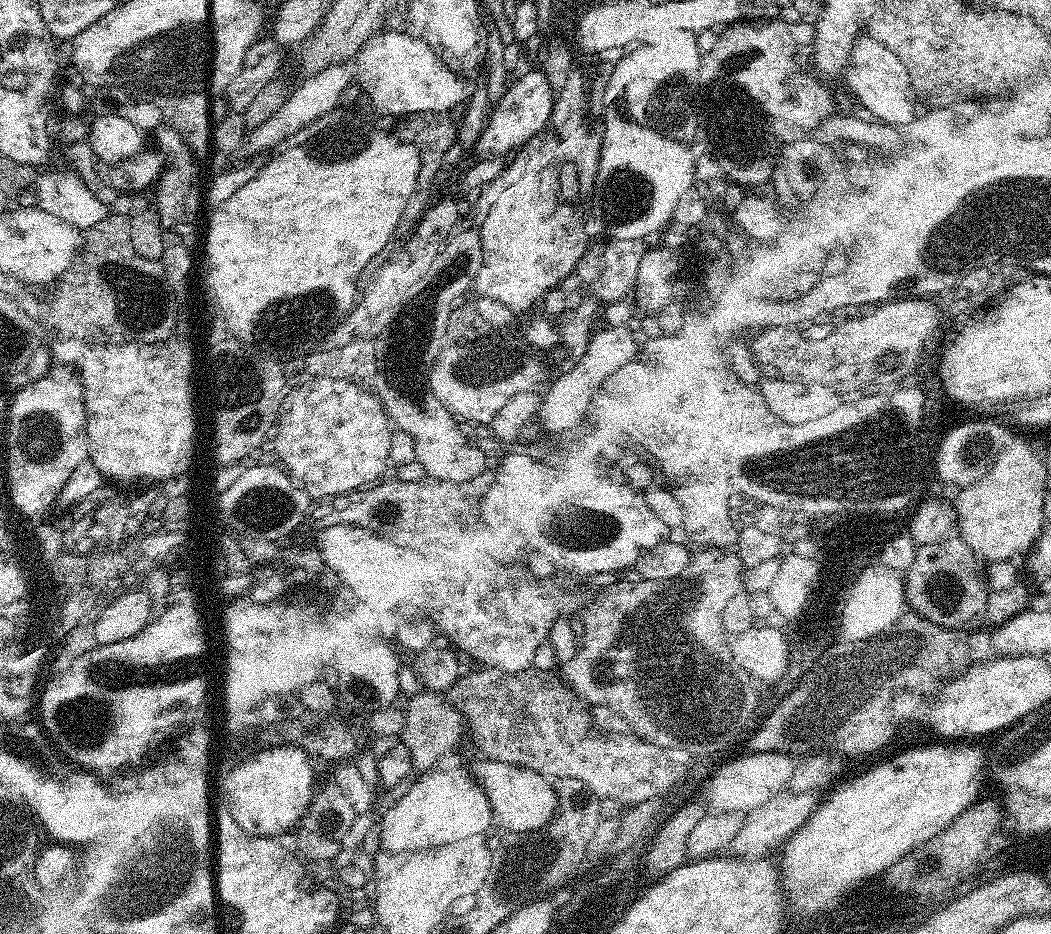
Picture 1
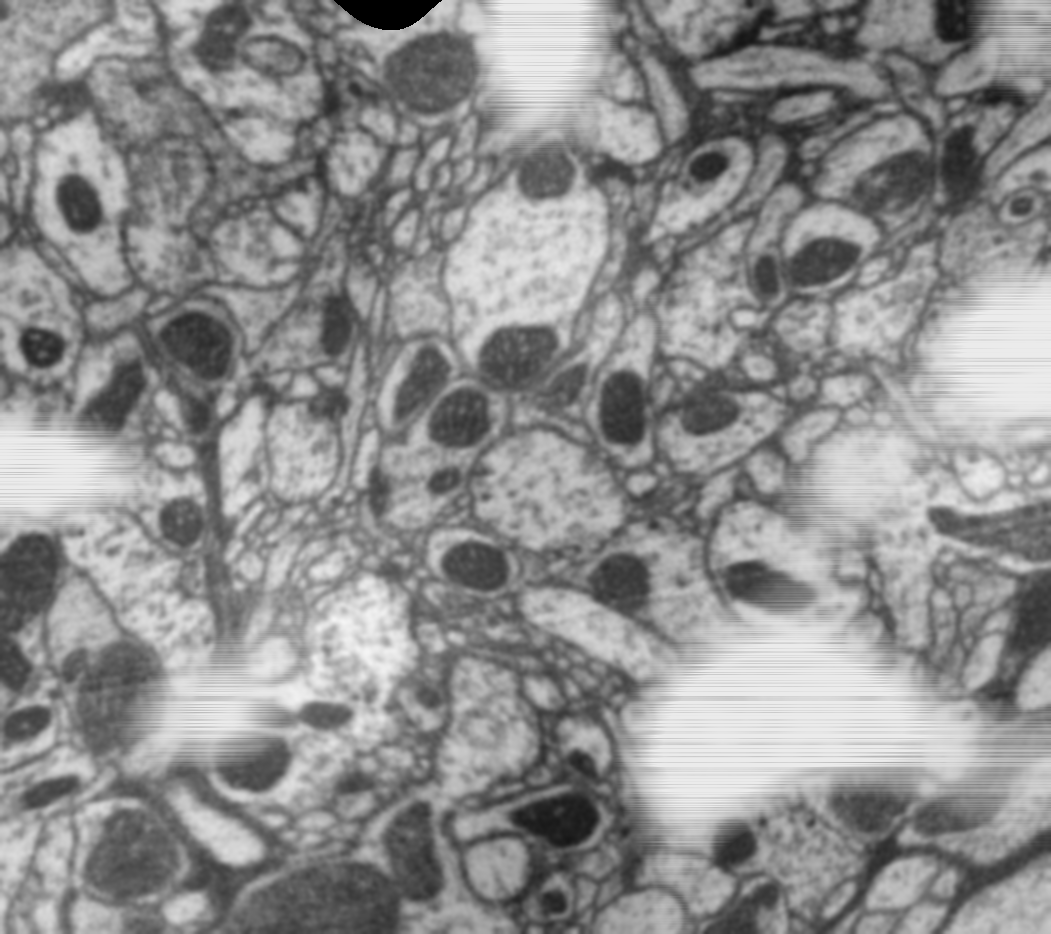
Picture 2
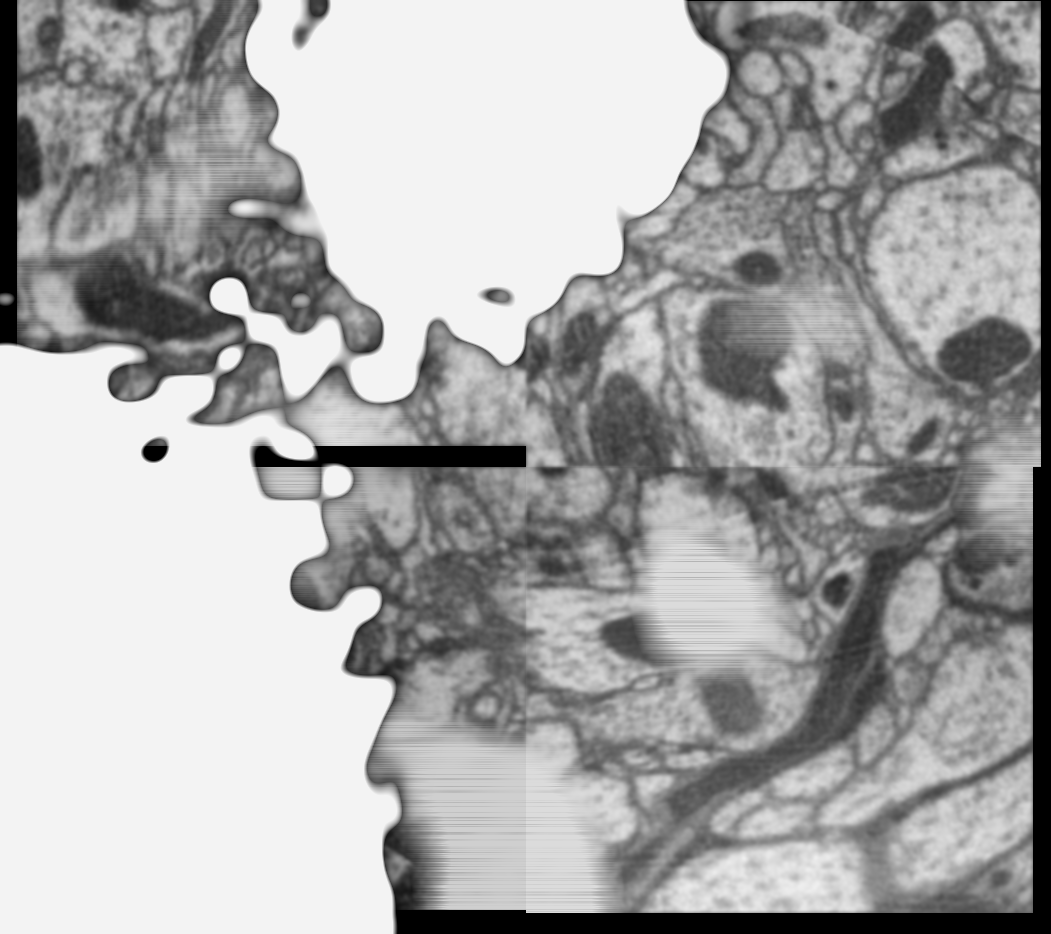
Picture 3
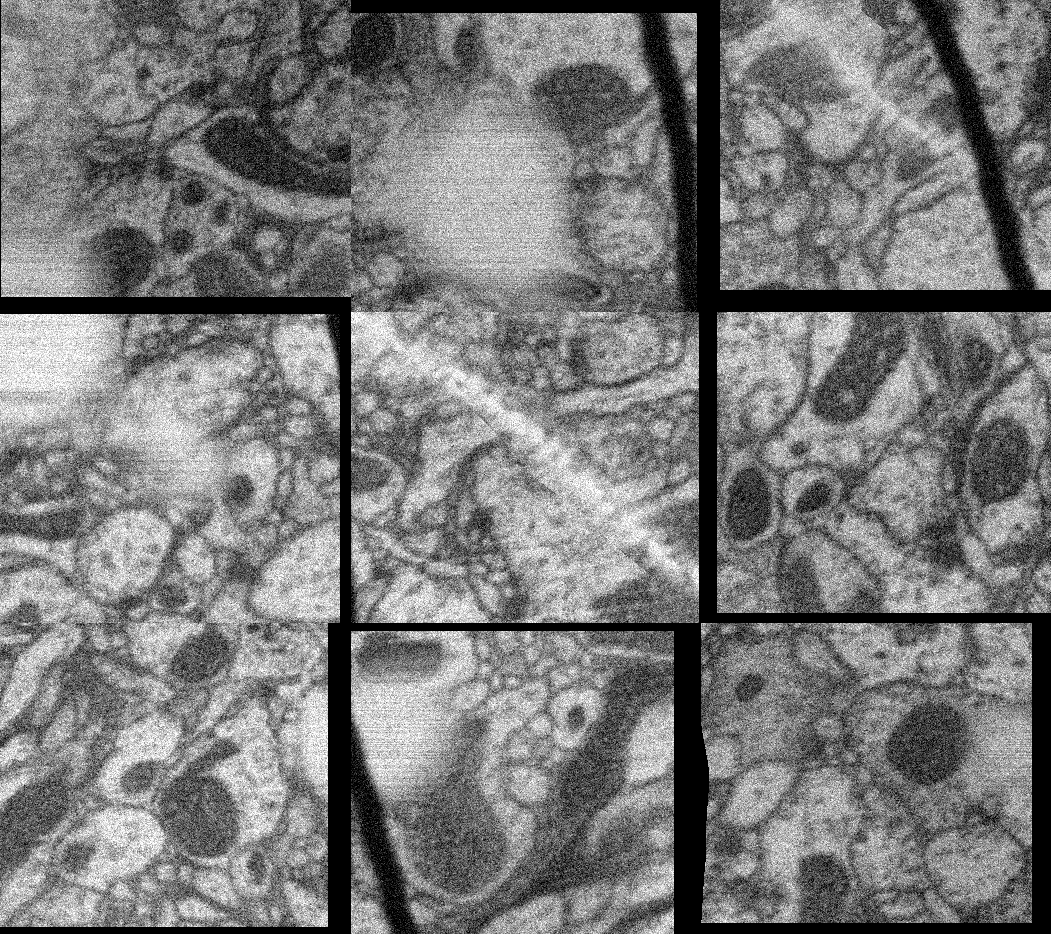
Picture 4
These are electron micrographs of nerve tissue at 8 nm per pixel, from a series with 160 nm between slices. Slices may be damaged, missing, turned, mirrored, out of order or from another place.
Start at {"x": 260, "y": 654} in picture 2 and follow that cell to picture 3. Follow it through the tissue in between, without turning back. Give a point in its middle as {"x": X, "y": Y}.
{"x": 235, "y": 113}

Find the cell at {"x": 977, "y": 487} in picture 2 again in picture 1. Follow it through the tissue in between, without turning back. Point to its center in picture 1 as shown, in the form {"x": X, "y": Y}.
{"x": 797, "y": 403}

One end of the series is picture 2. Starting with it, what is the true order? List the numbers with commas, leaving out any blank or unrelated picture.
2, 1, 4, 3

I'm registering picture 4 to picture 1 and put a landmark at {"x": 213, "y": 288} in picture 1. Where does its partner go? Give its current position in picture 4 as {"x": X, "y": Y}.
{"x": 476, "y": 38}

